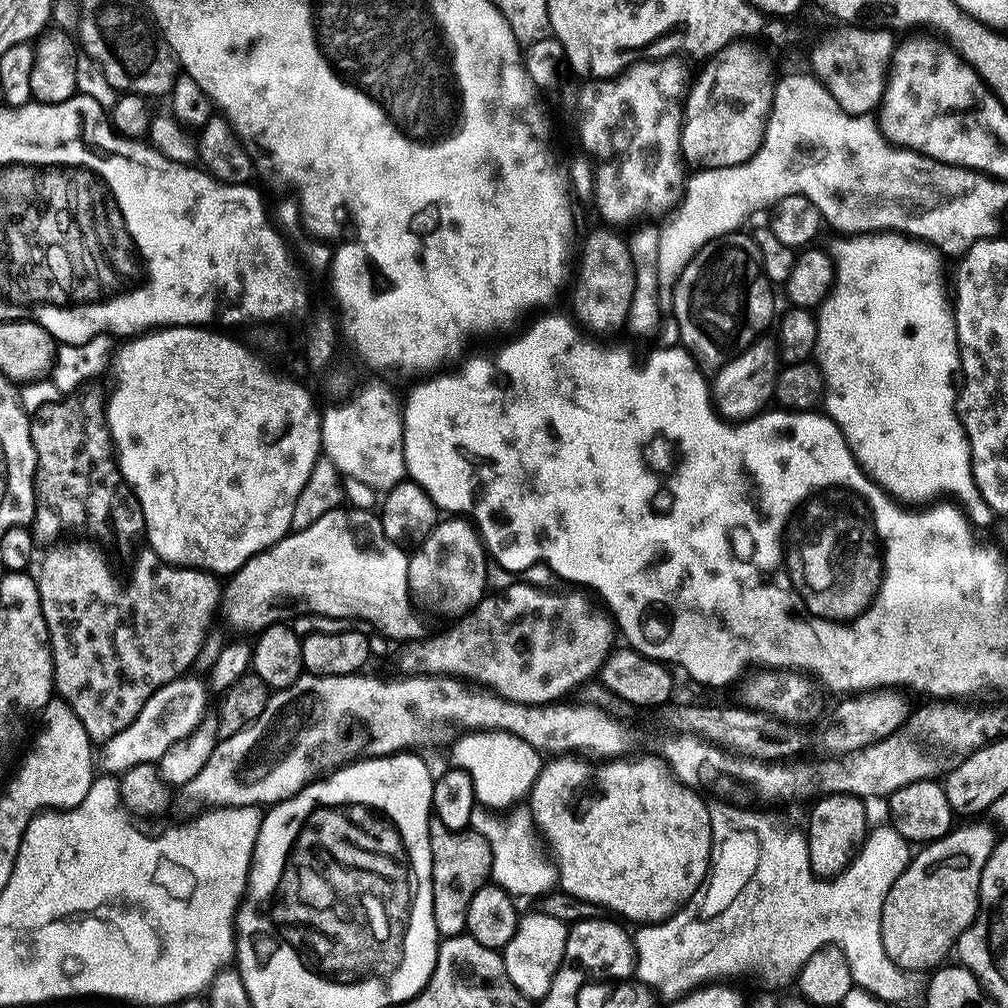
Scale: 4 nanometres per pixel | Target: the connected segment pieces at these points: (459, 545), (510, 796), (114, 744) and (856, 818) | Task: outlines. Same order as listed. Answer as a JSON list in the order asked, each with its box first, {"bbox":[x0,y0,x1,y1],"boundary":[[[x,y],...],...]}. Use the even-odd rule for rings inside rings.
[{"bbox":[408,518,488,616],"boundary":[[[444,518],[408,557],[408,581],[446,616],[467,616],[480,605],[488,588],[488,564],[484,541],[467,519]],[[448,519],[448,520],[444,520]],[[416,552],[416,553],[415,553]],[[488,588],[488,589],[487,589]]]},{"bbox":[451,732,542,810],"boundary":[[[469,732],[461,735],[451,748],[451,763],[470,776],[476,799],[483,807],[485,804],[488,808],[508,810],[519,805],[531,793],[542,769],[541,753],[514,734]]]},{"bbox":[98,676,209,776],"boundary":[[[183,676],[160,687],[147,700],[138,718],[114,738],[107,740],[98,754],[99,767],[101,764],[105,773],[118,776],[136,765],[157,763],[166,750],[195,731],[207,717],[209,689],[205,681],[203,683],[190,677]]]},{"bbox":[808,794,870,878],"boundary":[[[834,794],[819,797],[811,805],[812,813],[808,816],[808,849],[810,850],[810,864],[812,871],[818,876],[831,878],[843,872],[851,864],[856,853],[868,838],[870,823],[868,812],[864,809],[865,801],[859,796],[850,794]]]}]

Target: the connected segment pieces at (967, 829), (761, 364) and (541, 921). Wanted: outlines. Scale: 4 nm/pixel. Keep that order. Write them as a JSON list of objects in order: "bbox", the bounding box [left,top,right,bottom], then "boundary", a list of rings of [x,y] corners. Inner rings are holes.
[{"bbox":[882,822,998,974],"boundary":[[[964,822],[961,828],[960,825],[953,827],[940,840],[923,845],[908,861],[908,868],[902,870],[894,886],[890,886],[890,894],[886,894],[886,902],[882,906],[882,944],[886,946],[888,957],[909,973],[916,974],[919,968],[932,970],[943,965],[944,955],[955,949],[956,941],[974,922],[980,909],[982,870],[994,850],[998,832],[991,823],[972,823],[976,822]]]},{"bbox":[710,338,782,422],"boundary":[[[769,338],[753,342],[742,354],[738,354],[729,364],[723,364],[715,373],[716,381],[710,384],[714,406],[721,416],[739,422],[755,416],[773,403],[776,395],[776,380],[780,377],[782,352]]]},{"bbox":[502,910,569,1002],"boundary":[[[539,910],[524,912],[521,915],[518,926],[514,930],[514,938],[506,942],[502,949],[506,974],[510,982],[526,999],[539,1002],[550,990],[550,982],[554,982],[554,974],[564,963],[566,954],[566,938],[568,937],[569,925],[558,918],[550,918],[550,914]]]}]

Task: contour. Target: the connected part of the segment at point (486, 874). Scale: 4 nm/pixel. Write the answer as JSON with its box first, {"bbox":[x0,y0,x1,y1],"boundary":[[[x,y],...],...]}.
{"bbox":[430,821,491,937],"boundary":[[[430,821],[430,854],[432,855],[432,889],[434,890],[434,922],[441,937],[459,936],[466,929],[466,914],[470,898],[489,883],[491,874],[491,846],[473,830],[455,832],[442,822]]]}

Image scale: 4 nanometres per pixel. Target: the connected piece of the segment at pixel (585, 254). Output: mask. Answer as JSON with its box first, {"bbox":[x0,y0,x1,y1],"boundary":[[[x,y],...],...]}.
{"bbox":[571,226,635,333],"boundary":[[[602,226],[606,228],[596,228],[584,240],[584,250],[580,254],[580,278],[576,282],[576,289],[572,292],[571,311],[575,317],[585,326],[590,326],[595,333],[612,332],[615,328],[624,328],[628,323],[630,314],[630,302],[634,297],[635,266],[631,261],[628,241],[624,236],[620,237],[615,227]]]}

